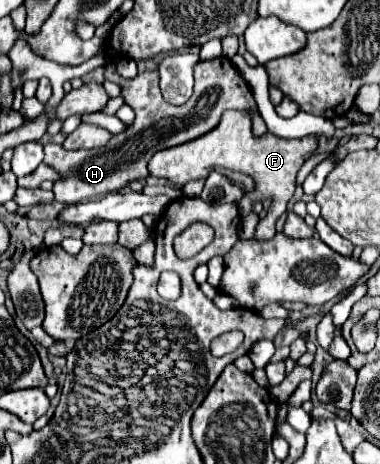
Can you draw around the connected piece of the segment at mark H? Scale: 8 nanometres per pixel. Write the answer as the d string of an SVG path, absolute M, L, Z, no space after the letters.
M226 57L210 59L210 61L198 61L194 67L194 93L188 99L188 103L176 107L164 101L158 87L158 73L146 71L136 75L134 79L124 79L118 75L114 61L108 61L104 65L104 77L106 81L112 81L120 85L124 101L134 109L136 119L134 123L120 135L114 135L108 145L100 149L80 149L80 151L66 151L62 145L44 145L44 163L52 165L56 171L64 175L62 181L54 183L54 197L60 203L80 203L88 199L98 199L100 195L114 193L128 185L130 181L140 181L148 177L148 161L150 157L160 151L174 145L180 145L188 141L190 137L198 137L202 133L208 133L214 129L220 121L222 111L226 109L252 109L252 131L254 135L262 135L266 131L266 125L260 115L256 115L256 103L250 91L250 85L234 71L232 63Z

